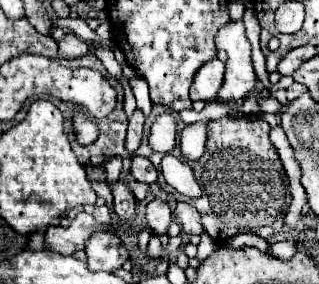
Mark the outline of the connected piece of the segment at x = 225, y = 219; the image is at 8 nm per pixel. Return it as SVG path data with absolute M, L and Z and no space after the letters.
M252 115L210 121L206 153L198 161L188 161L202 187L202 195L198 199L190 199L190 203L198 209L204 231L216 243L222 243L238 233L254 233L270 239L284 227L292 195L286 171L276 147L268 139L268 131L270 125Z

